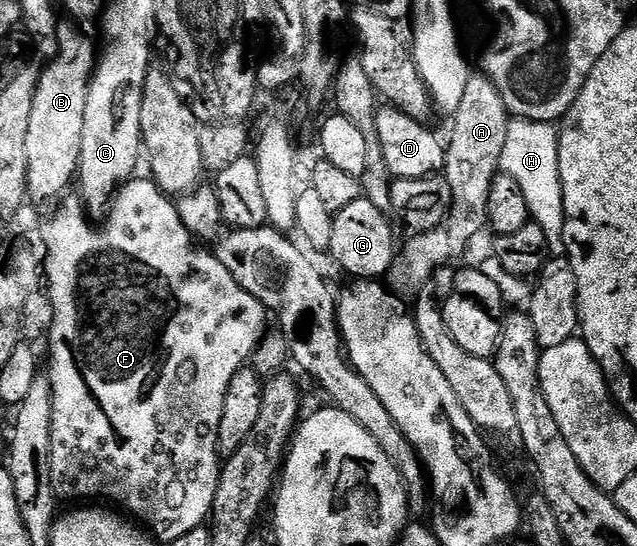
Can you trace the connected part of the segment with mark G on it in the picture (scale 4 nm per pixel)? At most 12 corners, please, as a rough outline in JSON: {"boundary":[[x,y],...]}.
{"boundary":[[365,197],[333,216],[329,257],[358,281],[396,258],[387,212]]}

